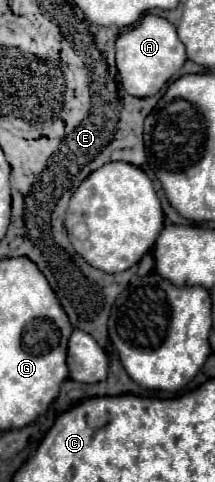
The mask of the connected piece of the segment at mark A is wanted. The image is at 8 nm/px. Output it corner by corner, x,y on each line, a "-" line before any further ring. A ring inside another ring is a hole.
144,16
132,30
126,30
116,40
116,66
122,86
130,96
154,96
186,62
184,44
176,36
176,26
160,16

